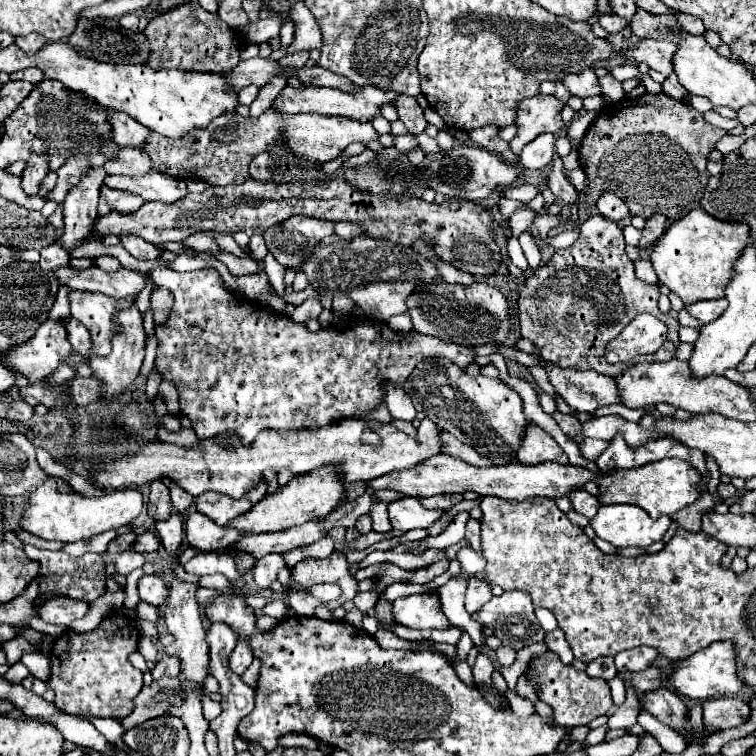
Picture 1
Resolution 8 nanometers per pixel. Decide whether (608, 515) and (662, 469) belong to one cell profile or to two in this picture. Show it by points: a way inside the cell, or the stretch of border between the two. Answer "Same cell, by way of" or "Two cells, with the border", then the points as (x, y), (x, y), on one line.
Two cells, with the border (600, 506), (610, 506), (611, 504), (632, 504), (645, 510), (645, 512), (649, 514), (651, 518), (654, 519), (660, 518), (662, 515), (672, 517)

